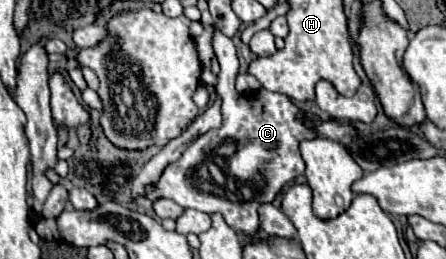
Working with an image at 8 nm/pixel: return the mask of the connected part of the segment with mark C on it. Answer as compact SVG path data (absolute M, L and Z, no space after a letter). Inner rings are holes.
M216 26L212 34L212 48L220 62L216 92L222 96L222 126L194 140L178 162L166 166L162 178L158 178L154 186L146 186L146 196L152 202L170 198L182 208L194 208L206 214L218 212L234 230L254 234L260 226L256 212L258 206L262 202L272 202L286 188L286 184L304 172L298 144L304 138L314 138L316 132L308 130L298 120L300 108L294 106L288 96L264 92L264 110L258 110L256 100L236 92L236 46ZM200 164L206 168L198 170Z

